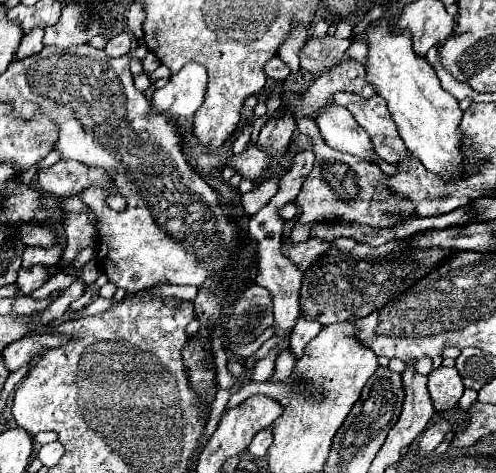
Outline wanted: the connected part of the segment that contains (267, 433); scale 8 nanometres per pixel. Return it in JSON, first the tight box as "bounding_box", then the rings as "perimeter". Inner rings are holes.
{"bounding_box":[249,427,273,457],"perimeter":[[[271,427],[261,429],[261,431],[253,437],[253,441],[251,441],[251,445],[249,445],[249,453],[255,455],[255,457],[265,457],[267,449],[271,447],[271,443],[273,443],[273,431],[271,431]]]}

